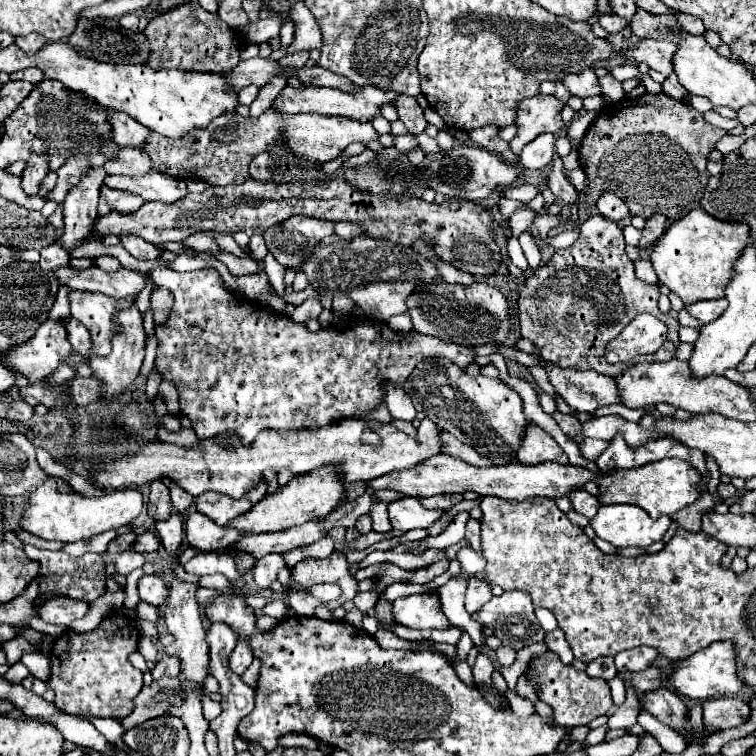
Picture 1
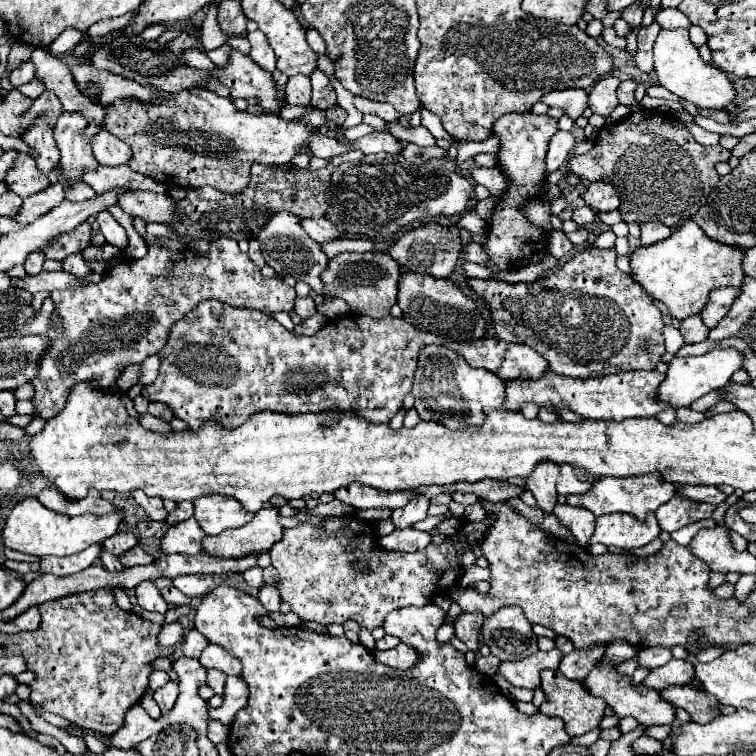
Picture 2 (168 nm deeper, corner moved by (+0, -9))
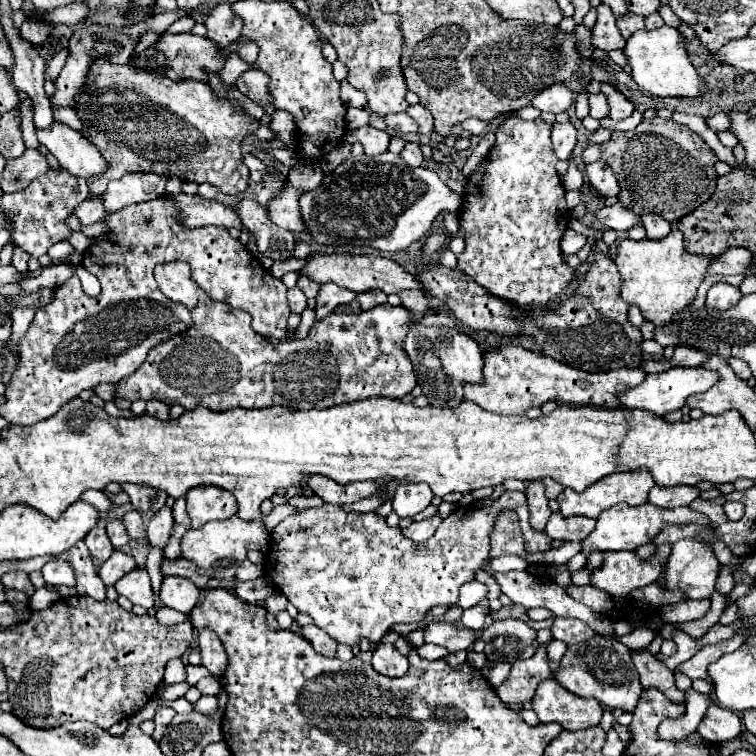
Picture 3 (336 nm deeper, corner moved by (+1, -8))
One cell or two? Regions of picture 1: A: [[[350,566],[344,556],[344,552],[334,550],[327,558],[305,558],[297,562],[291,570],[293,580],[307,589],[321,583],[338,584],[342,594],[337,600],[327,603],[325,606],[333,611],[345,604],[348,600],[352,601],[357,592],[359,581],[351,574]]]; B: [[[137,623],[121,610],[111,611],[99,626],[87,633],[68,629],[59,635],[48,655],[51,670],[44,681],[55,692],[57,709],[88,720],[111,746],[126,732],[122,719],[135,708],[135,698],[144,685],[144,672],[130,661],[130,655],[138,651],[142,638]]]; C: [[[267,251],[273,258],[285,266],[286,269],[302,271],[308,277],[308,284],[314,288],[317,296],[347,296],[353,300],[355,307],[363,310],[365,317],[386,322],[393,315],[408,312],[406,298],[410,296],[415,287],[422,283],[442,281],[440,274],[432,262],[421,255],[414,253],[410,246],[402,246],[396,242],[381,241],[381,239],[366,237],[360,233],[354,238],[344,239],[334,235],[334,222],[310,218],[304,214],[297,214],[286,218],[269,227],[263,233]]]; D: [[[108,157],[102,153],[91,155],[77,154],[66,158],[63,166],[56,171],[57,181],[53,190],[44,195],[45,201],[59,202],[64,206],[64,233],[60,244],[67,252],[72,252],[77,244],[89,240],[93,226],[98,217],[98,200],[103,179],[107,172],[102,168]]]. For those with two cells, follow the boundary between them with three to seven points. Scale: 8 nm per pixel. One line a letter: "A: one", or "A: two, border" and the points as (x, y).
A: one
B: two, border (83, 717), (117, 717), (121, 719)
C: two, border (333, 235), (328, 235), (317, 242), (312, 247), (307, 260), (296, 269)
D: two, border (101, 167), (92, 166), (83, 174), (68, 190), (62, 199), (62, 203)

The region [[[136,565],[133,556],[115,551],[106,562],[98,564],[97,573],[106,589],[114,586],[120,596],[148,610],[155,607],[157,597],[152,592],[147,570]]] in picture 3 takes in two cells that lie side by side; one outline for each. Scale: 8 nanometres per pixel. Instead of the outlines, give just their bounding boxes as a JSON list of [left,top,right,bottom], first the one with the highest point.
[[97,551,136,589],[114,568,157,610]]

